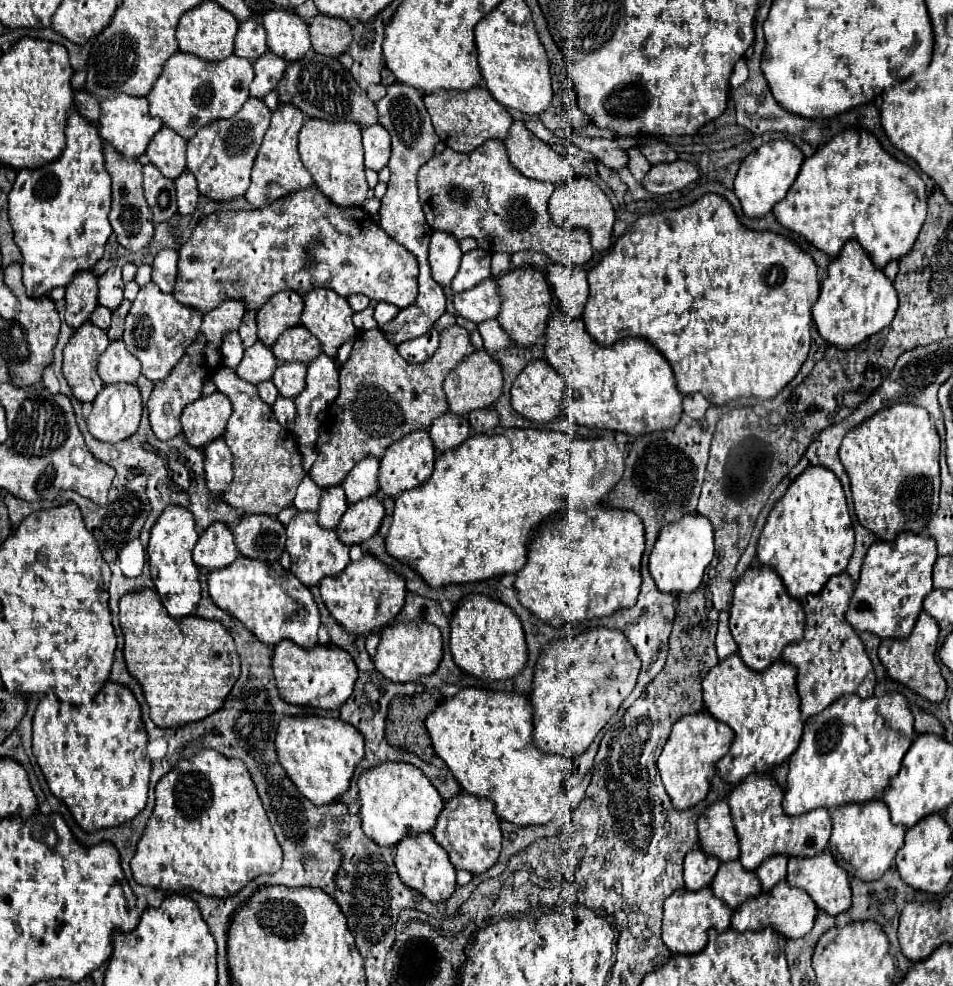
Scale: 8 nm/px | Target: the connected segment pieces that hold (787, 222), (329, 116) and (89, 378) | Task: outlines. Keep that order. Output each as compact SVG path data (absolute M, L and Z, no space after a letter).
M846 129L830 139L812 157L804 159L794 187L786 193L786 199L772 211L780 225L806 237L812 245L830 257L836 257L848 239L856 239L872 257L878 267L884 267L890 259L904 257L914 245L918 231L926 219L926 187L918 173L888 155L878 139L866 129Z
M310 49L304 55L304 59L288 63L286 75L282 77L282 83L278 83L278 93L282 103L294 103L306 117L316 117L332 123L356 121L362 127L378 123L374 103L366 97L366 91L358 87L350 71L342 67L342 63L336 57L320 55L314 49Z
M86 321L74 331L70 343L64 347L64 379L72 387L78 401L94 401L104 387L98 375L98 359L110 345L108 335Z

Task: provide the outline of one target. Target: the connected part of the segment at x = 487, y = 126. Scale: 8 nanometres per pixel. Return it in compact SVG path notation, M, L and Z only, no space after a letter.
M472 87L468 91L448 91L440 89L434 93L428 93L424 97L426 109L432 117L436 135L454 151L458 153L470 153L478 145L482 145L488 139L504 139L510 125L512 115L506 107L502 107L486 89Z

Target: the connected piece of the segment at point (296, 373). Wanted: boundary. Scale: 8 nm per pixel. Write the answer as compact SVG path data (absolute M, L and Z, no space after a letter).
M280 363L272 383L276 385L278 393L284 397L296 397L306 385L306 363Z

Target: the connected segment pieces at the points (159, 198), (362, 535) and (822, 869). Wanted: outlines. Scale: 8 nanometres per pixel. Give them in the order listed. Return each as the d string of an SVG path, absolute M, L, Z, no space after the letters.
M146 163L142 173L144 173L144 197L150 205L154 223L164 223L176 213L174 181L164 177L152 163Z
M370 495L348 507L338 525L338 535L346 545L360 545L378 533L382 519L384 505L376 495Z
M822 851L814 857L794 857L788 861L788 875L786 881L792 887L800 887L810 893L818 909L826 911L828 915L838 915L844 913L850 907L850 881L848 873L834 861L830 851Z

